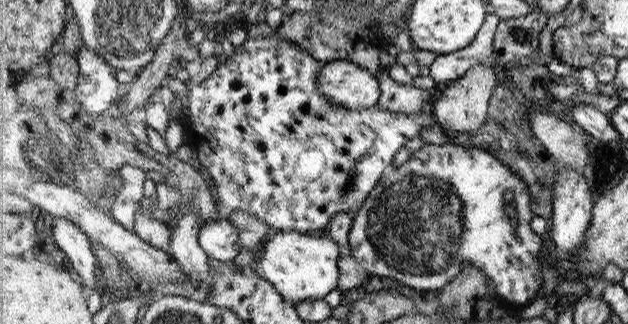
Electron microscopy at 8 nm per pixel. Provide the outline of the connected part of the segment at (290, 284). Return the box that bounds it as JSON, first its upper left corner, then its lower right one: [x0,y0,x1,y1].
[259,231,341,305]

